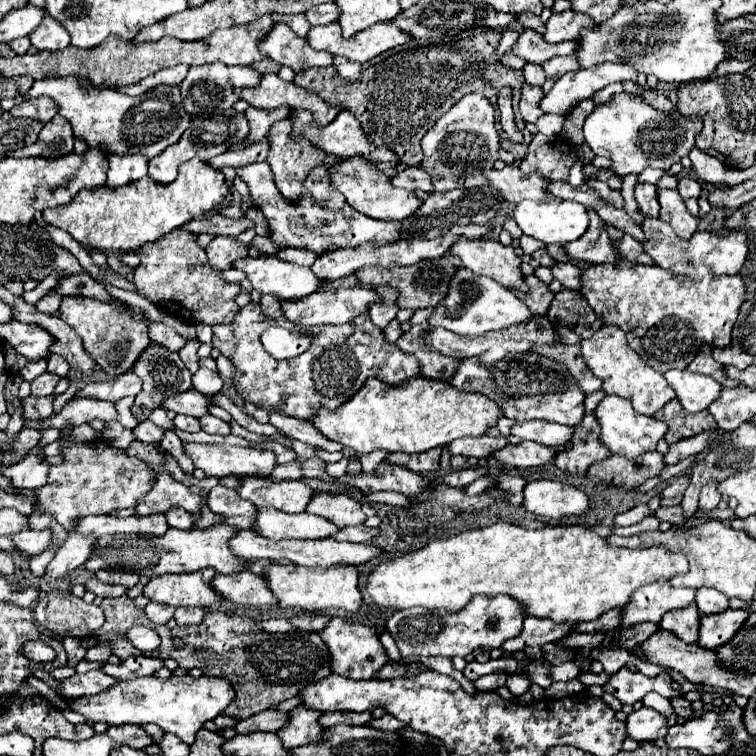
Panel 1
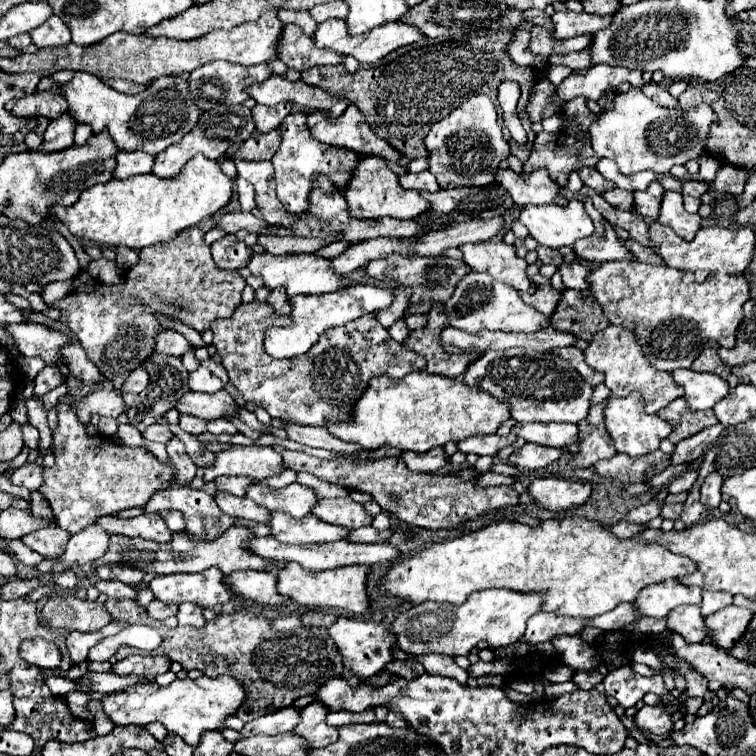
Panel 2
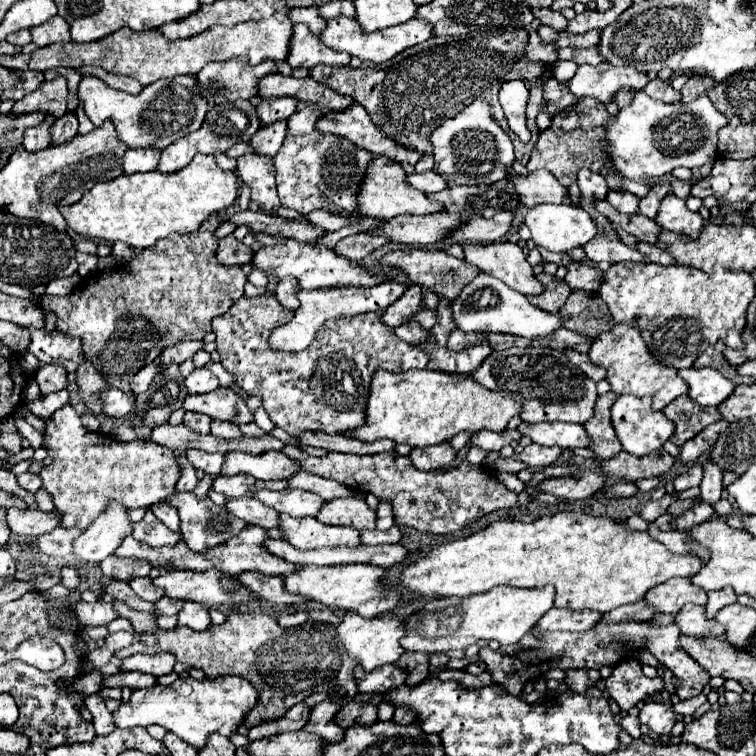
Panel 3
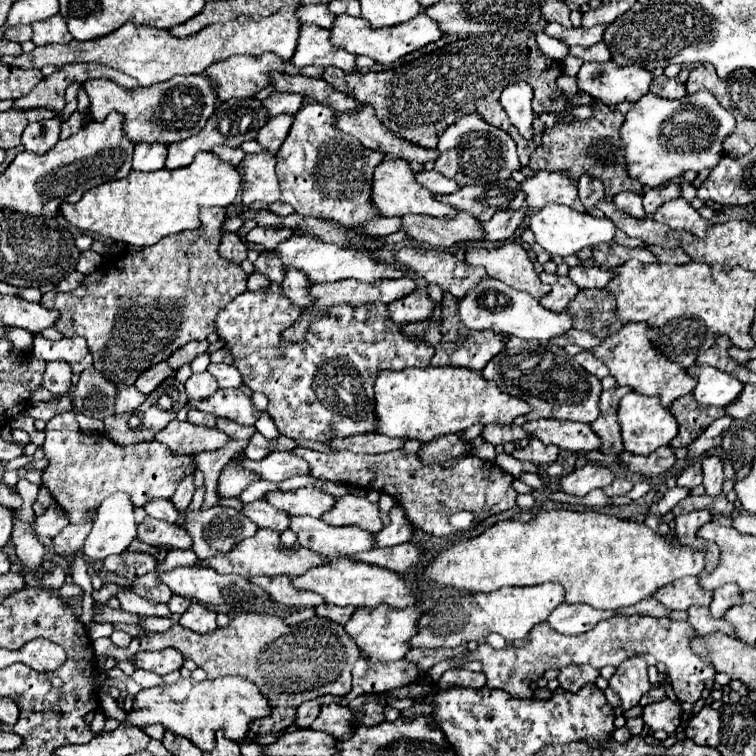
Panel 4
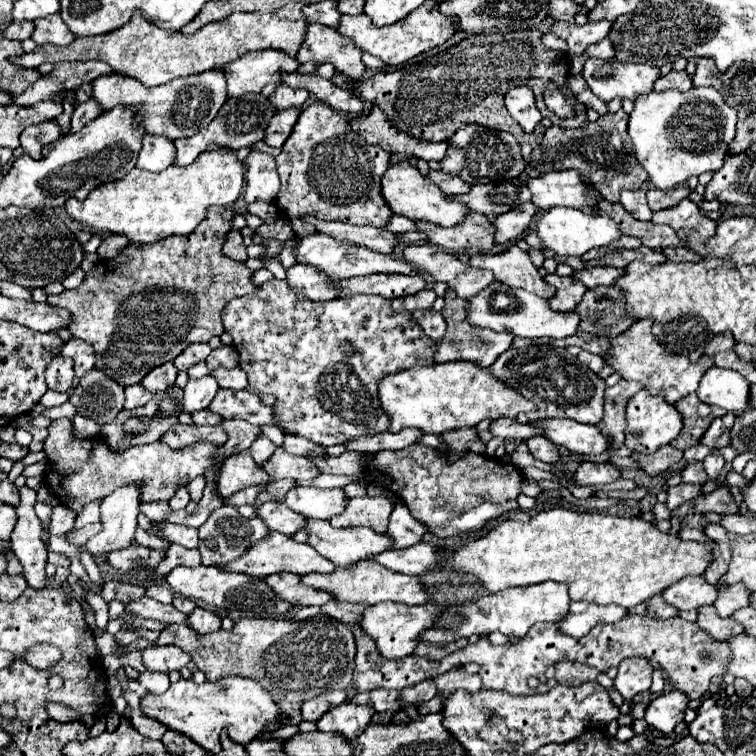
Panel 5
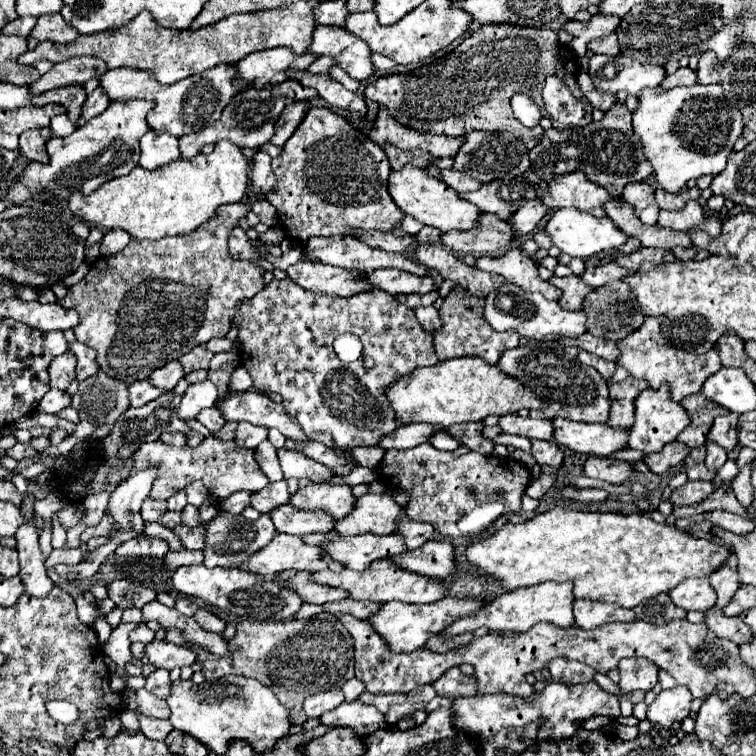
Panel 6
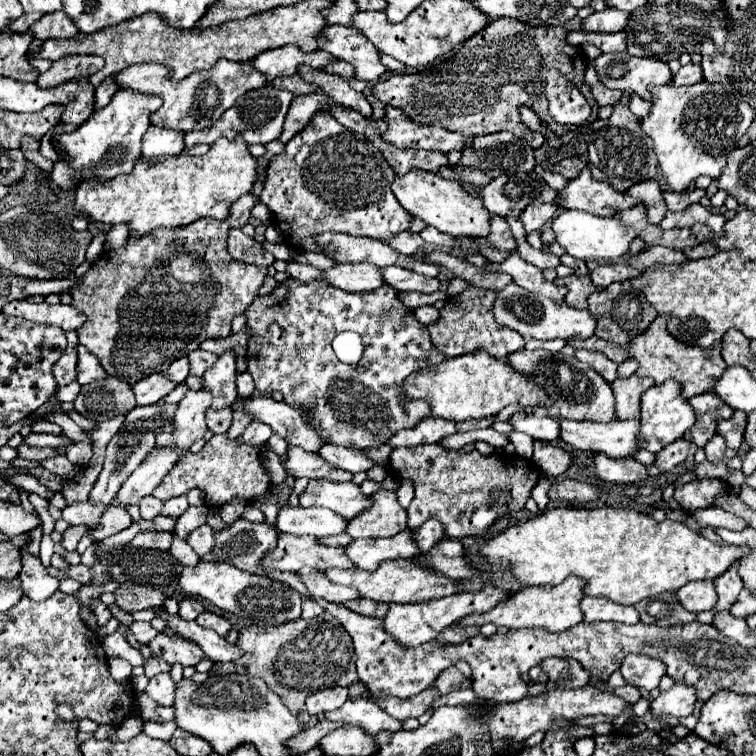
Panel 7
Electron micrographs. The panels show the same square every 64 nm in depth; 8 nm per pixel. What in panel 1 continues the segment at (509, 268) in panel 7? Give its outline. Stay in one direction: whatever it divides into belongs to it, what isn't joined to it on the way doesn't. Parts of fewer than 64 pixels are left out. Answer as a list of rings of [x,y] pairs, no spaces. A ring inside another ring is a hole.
[[[458,240],[450,248],[450,252],[462,258],[464,268],[468,268],[476,274],[486,274],[486,276],[494,278],[496,282],[500,282],[506,288],[520,290],[524,286],[524,276],[522,276],[522,270],[520,270],[522,260],[514,254],[512,246],[504,246],[498,240]]]

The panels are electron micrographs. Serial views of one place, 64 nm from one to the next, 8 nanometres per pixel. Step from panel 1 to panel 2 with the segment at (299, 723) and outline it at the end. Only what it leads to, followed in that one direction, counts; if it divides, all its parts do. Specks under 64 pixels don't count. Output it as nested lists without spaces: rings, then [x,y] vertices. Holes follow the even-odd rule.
[[[314,702],[302,708],[302,720],[296,726],[296,734],[304,736],[312,748],[322,748],[338,740],[338,728],[326,724],[328,708],[322,702]]]

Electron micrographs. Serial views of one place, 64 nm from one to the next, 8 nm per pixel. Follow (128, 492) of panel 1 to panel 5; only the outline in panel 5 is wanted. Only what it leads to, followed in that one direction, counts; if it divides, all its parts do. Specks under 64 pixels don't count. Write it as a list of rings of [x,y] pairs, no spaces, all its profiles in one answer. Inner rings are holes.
[[[62,418],[54,420],[48,428],[48,438],[44,442],[44,452],[48,454],[48,460],[52,464],[52,474],[62,476],[62,484],[52,484],[50,488],[54,494],[76,514],[84,508],[84,504],[108,496],[112,490],[144,480],[142,488],[142,502],[152,502],[152,500],[170,500],[176,494],[176,488],[186,486],[190,480],[196,476],[204,476],[208,468],[214,466],[214,452],[218,450],[218,444],[210,442],[198,442],[182,450],[172,450],[168,444],[156,440],[152,444],[144,446],[132,446],[128,452],[120,452],[120,456],[112,456],[108,452],[108,446],[98,440],[78,440],[72,434],[72,422]]]

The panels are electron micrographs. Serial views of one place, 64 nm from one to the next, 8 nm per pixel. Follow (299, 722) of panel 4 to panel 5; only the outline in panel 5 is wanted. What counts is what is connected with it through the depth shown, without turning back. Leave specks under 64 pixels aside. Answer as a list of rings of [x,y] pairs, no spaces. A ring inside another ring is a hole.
[[[336,690],[336,692],[328,692],[328,694],[314,696],[314,698],[310,698],[310,700],[306,700],[302,704],[302,716],[308,722],[316,722],[324,712],[328,712],[332,706],[342,704],[344,700],[346,700],[344,690]]]

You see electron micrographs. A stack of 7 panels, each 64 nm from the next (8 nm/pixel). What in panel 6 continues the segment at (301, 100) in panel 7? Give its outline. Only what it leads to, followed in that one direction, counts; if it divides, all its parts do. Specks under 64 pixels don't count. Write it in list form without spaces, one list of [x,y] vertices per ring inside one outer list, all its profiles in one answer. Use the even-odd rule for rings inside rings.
[[[290,100],[280,116],[280,124],[276,124],[276,136],[270,140],[276,146],[284,146],[286,140],[296,132],[296,128],[300,126],[300,122],[304,120],[306,112],[308,112],[308,102],[294,102]]]

